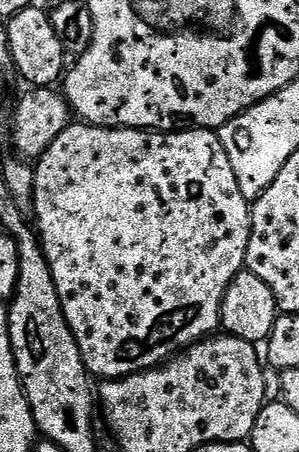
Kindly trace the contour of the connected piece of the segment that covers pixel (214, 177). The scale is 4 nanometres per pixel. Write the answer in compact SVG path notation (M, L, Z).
M70 124L60 133L58 140L54 140L50 148L46 148L34 169L34 229L48 258L48 267L58 288L62 312L74 332L74 340L82 352L84 367L88 369L89 375L96 377L97 374L97 379L107 380L152 370L179 354L186 344L215 335L221 329L220 309L226 296L226 288L232 283L234 276L245 269L252 211L249 199L244 198L238 188L238 176L234 176L234 168L230 168L230 160L217 131L176 128L171 132L157 132Z

